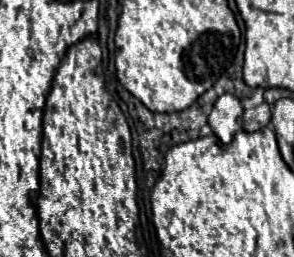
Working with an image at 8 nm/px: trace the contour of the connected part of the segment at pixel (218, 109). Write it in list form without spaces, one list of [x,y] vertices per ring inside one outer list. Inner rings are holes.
[[[223,94],[219,96],[213,106],[213,112],[209,114],[209,126],[223,144],[229,144],[233,136],[241,130],[241,116],[243,106],[239,98],[233,94]]]

